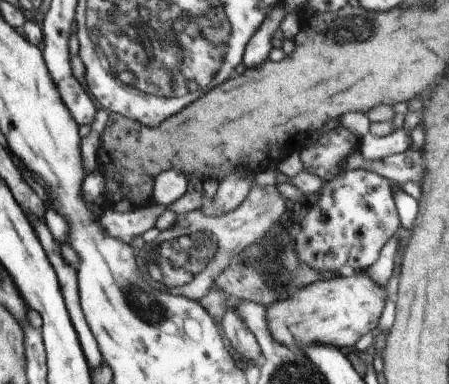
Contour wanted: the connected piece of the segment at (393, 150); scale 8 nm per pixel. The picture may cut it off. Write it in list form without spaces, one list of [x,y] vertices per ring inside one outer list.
[[[405,127],[397,128],[386,136],[368,132],[360,139],[357,150],[365,160],[383,160],[411,148],[409,133]]]

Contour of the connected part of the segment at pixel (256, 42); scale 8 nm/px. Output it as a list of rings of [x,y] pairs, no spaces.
[[[277,6],[264,18],[261,28],[257,31],[251,40],[248,40],[247,46],[244,48],[243,60],[245,60],[245,68],[253,68],[259,66],[267,60],[267,54],[271,50],[271,38],[273,32],[277,30],[279,22],[281,22],[284,12]]]

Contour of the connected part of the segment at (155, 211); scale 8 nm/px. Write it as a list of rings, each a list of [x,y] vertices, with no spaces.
[[[153,202],[147,207],[141,207],[134,211],[118,213],[102,207],[99,226],[104,235],[119,239],[128,243],[133,236],[141,235],[153,228],[158,216],[165,210],[163,205]]]

